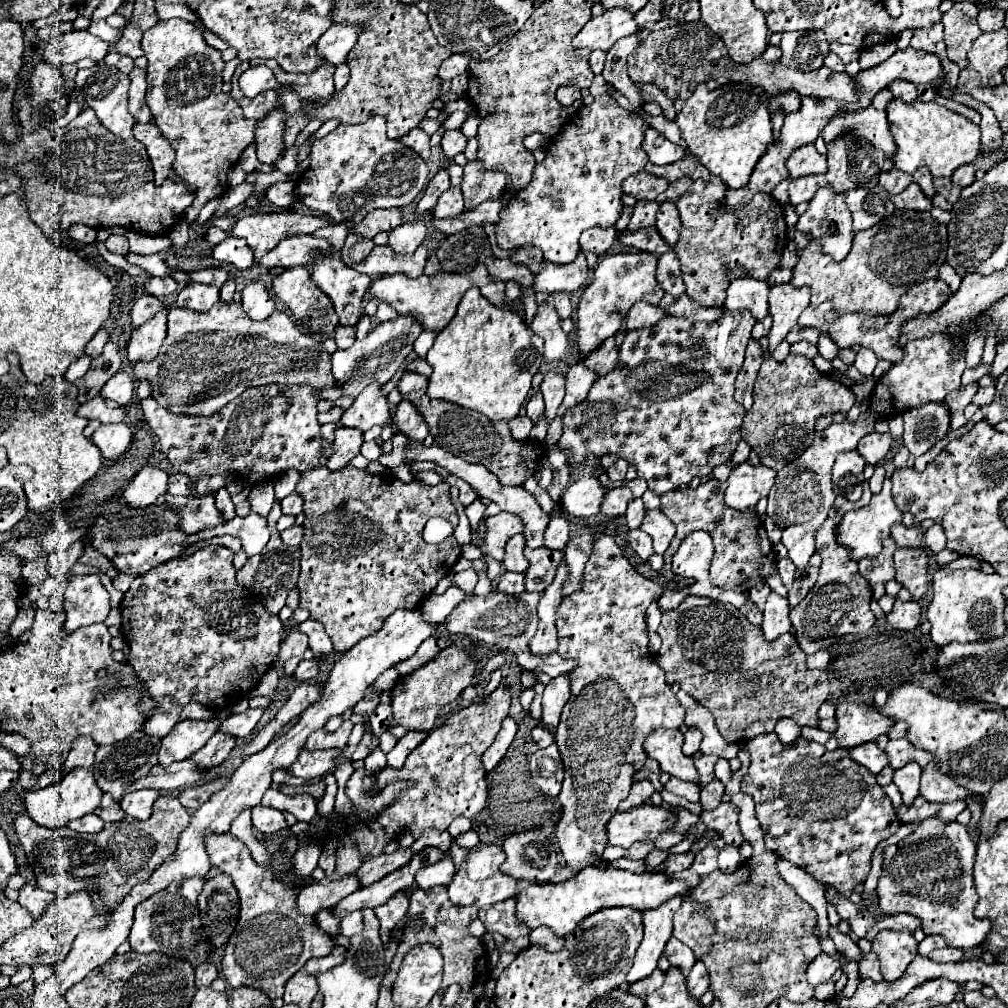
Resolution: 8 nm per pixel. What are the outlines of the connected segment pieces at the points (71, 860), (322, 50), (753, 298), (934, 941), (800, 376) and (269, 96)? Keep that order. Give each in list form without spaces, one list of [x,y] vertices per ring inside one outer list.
[[[161,795],[153,803],[153,813],[147,821],[123,819],[119,823],[105,823],[99,833],[75,833],[67,827],[47,829],[25,813],[15,819],[15,831],[37,885],[55,895],[91,891],[93,905],[101,915],[115,909],[137,883],[147,881],[149,875],[175,853],[179,835],[187,825],[189,811],[173,795]]]
[[[341,23],[341,25],[331,25],[323,37],[317,41],[317,55],[333,65],[339,65],[345,61],[347,53],[357,41],[359,29],[353,23]]]
[[[753,277],[735,279],[735,281],[731,281],[731,285],[727,289],[727,297],[725,297],[723,307],[727,311],[749,309],[761,321],[769,313],[769,305],[767,305],[769,291],[771,289],[765,281],[757,281]]]
[[[927,935],[927,937],[919,943],[919,955],[927,957],[933,949],[941,949],[941,947],[947,947],[945,937],[941,937],[941,935]]]
[[[791,353],[787,355],[785,361],[779,363],[773,357],[765,357],[753,389],[753,407],[745,413],[745,419],[741,425],[741,439],[757,453],[757,457],[765,467],[781,471],[785,465],[789,465],[799,455],[803,455],[803,451],[813,443],[815,419],[819,419],[821,415],[833,415],[833,413],[845,415],[853,405],[855,405],[855,393],[849,387],[845,387],[839,379],[817,371],[811,359]]]
[[[237,65],[235,73],[233,73],[233,79],[231,79],[231,97],[239,103],[239,107],[243,109],[243,115],[247,119],[259,119],[263,117],[263,113],[267,113],[267,109],[271,109],[271,105],[275,105],[275,97],[277,97],[277,91],[271,89],[271,91],[265,91],[253,99],[245,97],[241,93],[241,89],[237,89],[237,79],[239,75],[245,71],[243,65]]]

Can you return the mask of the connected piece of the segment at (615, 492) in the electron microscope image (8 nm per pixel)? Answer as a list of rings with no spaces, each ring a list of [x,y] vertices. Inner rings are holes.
[[[613,487],[607,489],[603,495],[603,503],[601,503],[601,513],[615,517],[615,515],[623,515],[627,509],[627,501],[631,501],[633,495],[627,487]]]

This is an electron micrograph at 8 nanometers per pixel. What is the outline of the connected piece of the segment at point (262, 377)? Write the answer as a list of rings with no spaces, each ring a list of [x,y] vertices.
[[[217,301],[217,305],[211,307],[211,311],[207,311],[207,313],[195,313],[195,311],[189,311],[189,309],[171,307],[171,309],[169,309],[169,333],[167,333],[167,337],[165,337],[165,341],[163,341],[163,345],[161,345],[159,355],[157,355],[151,363],[137,363],[137,365],[133,367],[133,373],[135,373],[135,379],[139,379],[139,381],[143,381],[143,379],[151,381],[151,385],[153,385],[151,397],[153,397],[161,407],[169,409],[169,411],[175,413],[175,415],[213,415],[217,409],[221,409],[223,405],[227,405],[231,399],[235,399],[237,395],[241,395],[245,389],[255,387],[255,385],[267,385],[267,383],[293,385],[293,383],[299,383],[299,381],[307,381],[307,383],[319,393],[319,399],[331,399],[331,401],[335,401],[335,399],[341,397],[341,393],[339,393],[339,389],[335,387],[335,381],[333,381],[333,377],[331,377],[331,361],[329,361],[329,355],[327,355],[327,351],[321,347],[319,341],[315,341],[313,337],[301,333],[301,331],[297,329],[295,321],[293,321],[285,311],[275,311],[275,313],[271,313],[271,317],[267,317],[267,321],[251,321],[251,319],[243,313],[241,303],[235,303],[235,301],[233,301],[231,305],[223,305],[221,301]]]

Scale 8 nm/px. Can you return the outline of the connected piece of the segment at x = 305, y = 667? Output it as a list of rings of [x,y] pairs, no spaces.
[[[303,659],[297,665],[297,669],[293,673],[293,679],[297,679],[297,681],[309,681],[309,679],[313,679],[317,675],[317,671],[319,671],[319,665],[317,665],[315,659],[309,659],[309,661]]]

